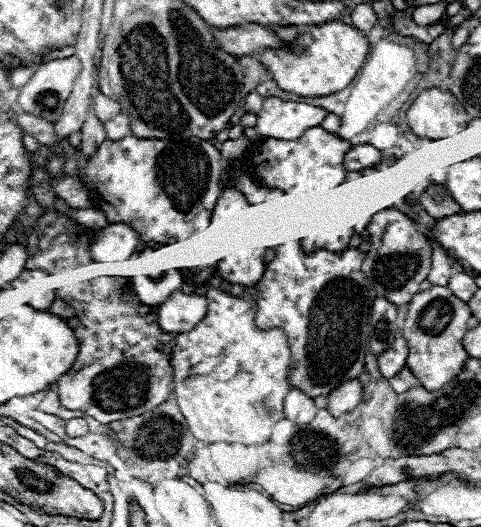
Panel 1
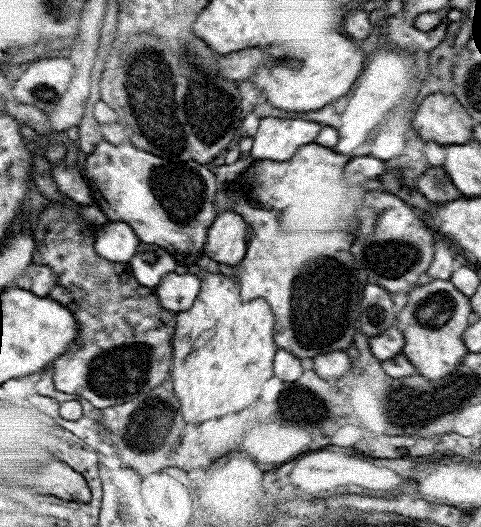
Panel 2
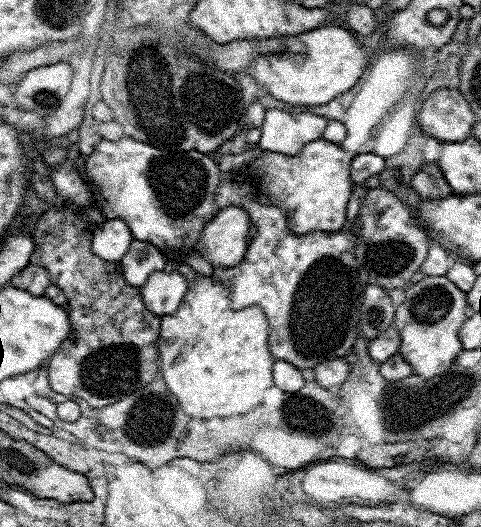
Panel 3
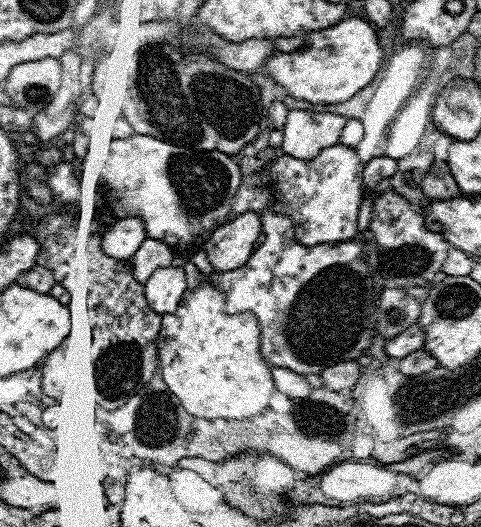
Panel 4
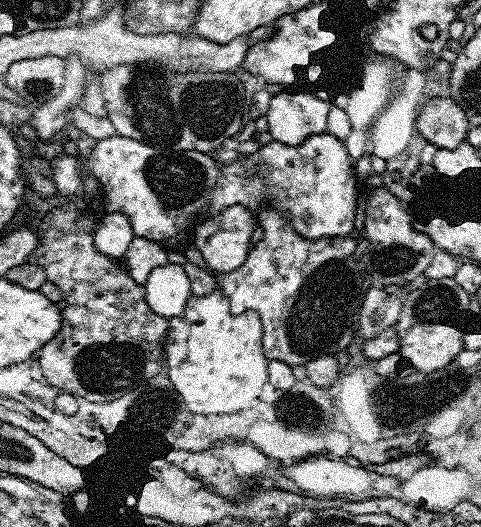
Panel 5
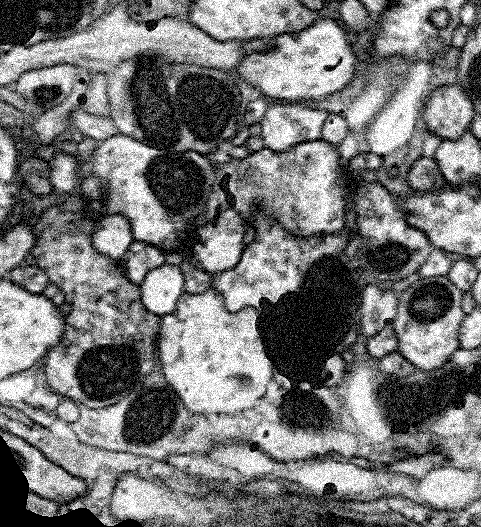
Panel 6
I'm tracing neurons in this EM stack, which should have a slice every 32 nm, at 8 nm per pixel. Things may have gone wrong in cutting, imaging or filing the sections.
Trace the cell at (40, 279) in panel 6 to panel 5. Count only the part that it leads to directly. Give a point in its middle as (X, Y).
(31, 277)

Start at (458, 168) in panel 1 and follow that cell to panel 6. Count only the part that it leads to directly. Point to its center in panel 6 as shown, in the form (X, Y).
(461, 160)

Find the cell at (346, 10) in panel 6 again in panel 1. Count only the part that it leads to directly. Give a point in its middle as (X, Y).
(364, 18)

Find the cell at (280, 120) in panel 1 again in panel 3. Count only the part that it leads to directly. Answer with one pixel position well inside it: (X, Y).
(284, 132)

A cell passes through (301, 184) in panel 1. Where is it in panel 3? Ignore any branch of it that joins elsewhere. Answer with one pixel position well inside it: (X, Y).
(313, 189)

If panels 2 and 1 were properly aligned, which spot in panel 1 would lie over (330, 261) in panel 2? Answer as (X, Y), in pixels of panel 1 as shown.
(345, 281)

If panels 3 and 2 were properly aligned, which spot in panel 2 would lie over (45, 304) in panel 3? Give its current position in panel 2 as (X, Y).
(49, 304)

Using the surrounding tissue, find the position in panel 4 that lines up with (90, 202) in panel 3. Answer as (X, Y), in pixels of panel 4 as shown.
(99, 204)

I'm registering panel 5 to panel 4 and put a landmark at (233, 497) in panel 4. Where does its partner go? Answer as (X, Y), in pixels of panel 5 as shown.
(210, 488)

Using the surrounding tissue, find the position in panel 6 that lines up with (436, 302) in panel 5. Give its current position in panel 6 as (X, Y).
(430, 300)

